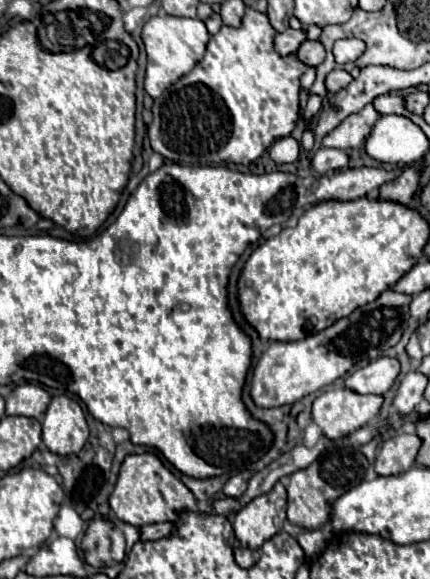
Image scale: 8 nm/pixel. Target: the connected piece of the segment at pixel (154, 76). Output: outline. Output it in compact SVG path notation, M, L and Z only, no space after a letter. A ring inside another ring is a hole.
M153 16L145 22L141 32L145 52L147 52L147 70L145 70L145 92L151 98L157 98L173 82L185 76L193 66L203 58L209 32L199 18L177 18L177 16Z

